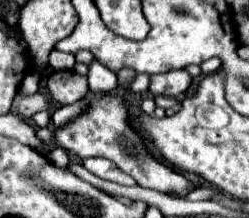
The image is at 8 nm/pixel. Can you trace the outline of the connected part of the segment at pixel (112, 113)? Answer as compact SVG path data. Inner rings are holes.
M95 95L95 97L91 97L87 113L73 119L69 125L57 129L55 135L51 137L51 143L53 143L53 147L77 153L81 159L105 157L105 159L117 163L117 167L121 167L141 187L147 187L147 189L175 193L179 197L193 189L193 183L189 183L181 173L171 171L167 165L163 165L163 163L155 161L151 155L147 155L147 149L145 149L141 137L127 123L125 103L119 97L113 97L113 95Z

